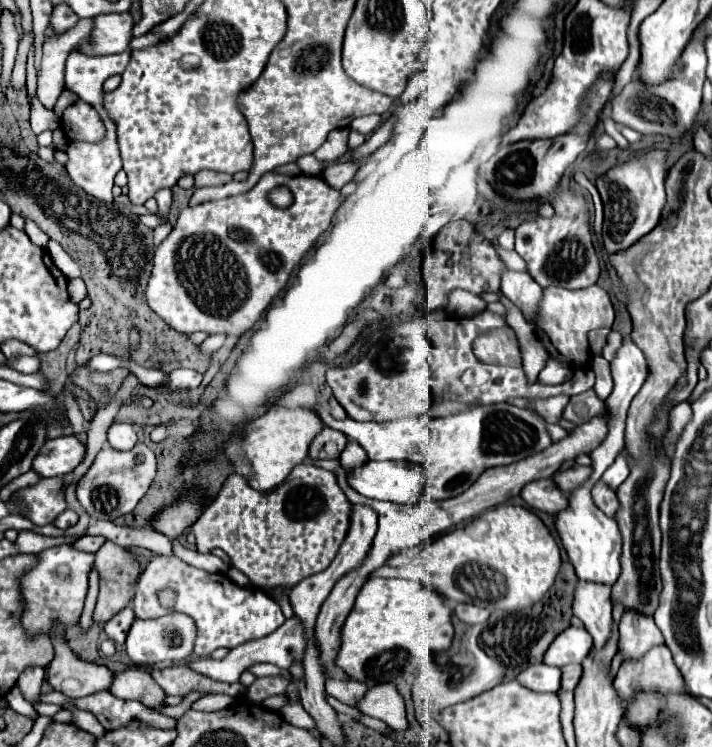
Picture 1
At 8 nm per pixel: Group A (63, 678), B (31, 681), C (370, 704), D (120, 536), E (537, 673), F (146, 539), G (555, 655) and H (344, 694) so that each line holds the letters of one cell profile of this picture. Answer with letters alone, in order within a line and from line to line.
A
B
C
D F
E
G
H

